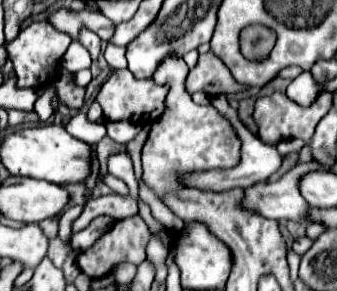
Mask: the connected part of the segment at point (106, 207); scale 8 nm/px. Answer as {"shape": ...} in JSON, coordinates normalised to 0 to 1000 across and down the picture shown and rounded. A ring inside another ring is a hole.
{"shape":[[[320,667],[303,674],[291,687],[261,687],[261,701],[249,708],[243,735],[214,763],[214,804],[226,804],[231,790],[249,790],[273,749],[320,735],[338,756],[368,756],[368,749],[392,749],[409,735],[409,694],[404,680],[392,680],[386,667],[356,674],[356,667]]]}

